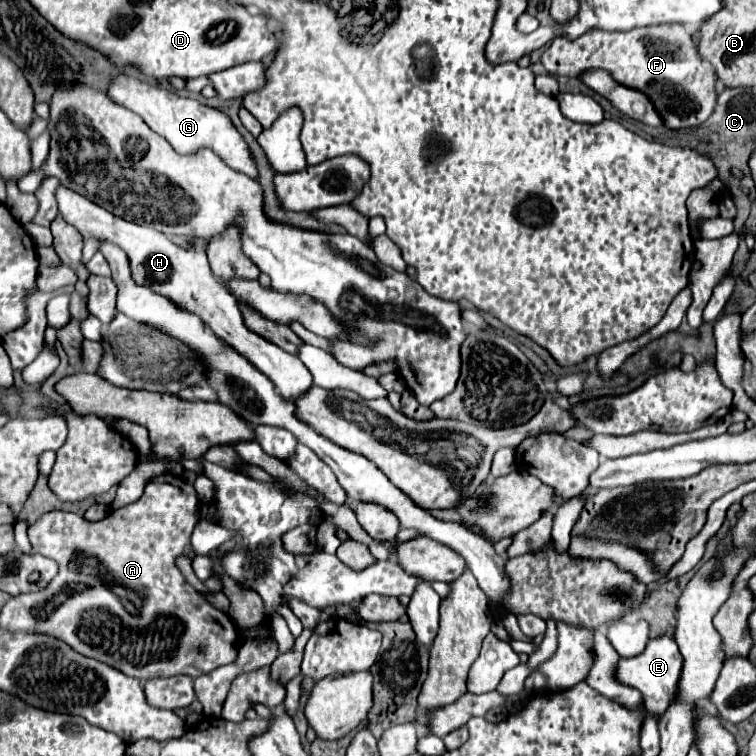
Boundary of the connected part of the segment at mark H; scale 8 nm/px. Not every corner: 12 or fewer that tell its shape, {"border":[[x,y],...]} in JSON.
{"border":[[57,188],[82,262],[121,246],[137,284],[189,310],[283,398],[309,390],[297,356],[245,326],[205,250],[179,248]]}

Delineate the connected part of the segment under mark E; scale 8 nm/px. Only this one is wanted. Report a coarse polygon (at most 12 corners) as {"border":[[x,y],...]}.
{"border":[[673,636],[621,658],[615,678],[637,688],[647,710],[675,698],[681,652]]}

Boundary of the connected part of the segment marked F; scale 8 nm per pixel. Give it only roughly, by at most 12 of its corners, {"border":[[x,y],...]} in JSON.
{"border":[[685,24],[558,37],[549,74],[607,70],[663,124],[699,126],[715,72]]}

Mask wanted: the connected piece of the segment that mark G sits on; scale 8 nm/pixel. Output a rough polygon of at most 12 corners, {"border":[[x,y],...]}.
{"border":[[115,76],[107,96],[179,154],[211,148],[257,178],[247,142],[221,110]]}

